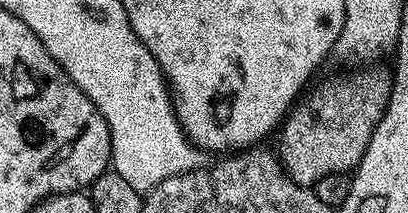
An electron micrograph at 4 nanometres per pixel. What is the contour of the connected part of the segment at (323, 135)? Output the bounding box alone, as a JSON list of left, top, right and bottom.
[277,69,392,188]

